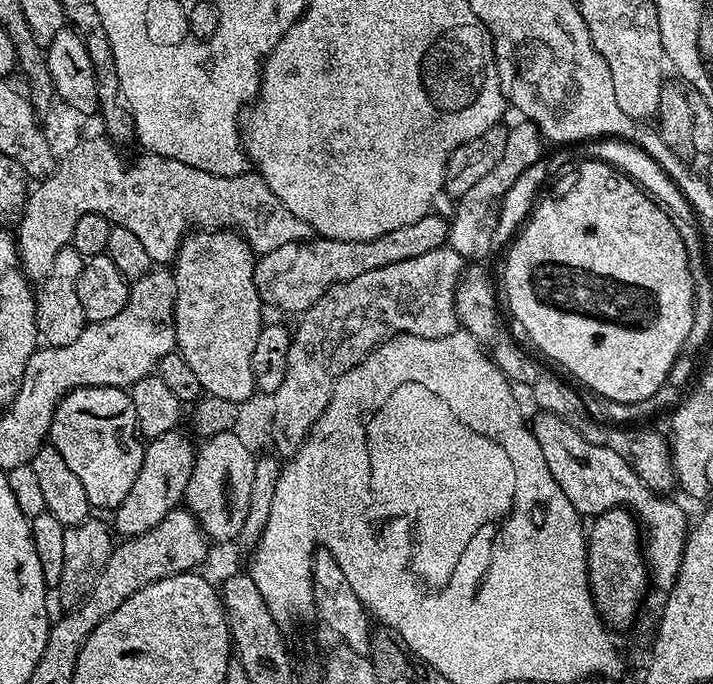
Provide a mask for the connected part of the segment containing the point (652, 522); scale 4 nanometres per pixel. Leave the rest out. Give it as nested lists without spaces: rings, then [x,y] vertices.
[[[537,411],[535,415],[536,417],[531,417],[530,420],[532,433],[534,438],[538,438],[542,458],[546,458],[546,467],[550,469],[554,482],[558,482],[558,486],[562,486],[562,494],[566,494],[566,498],[570,498],[570,506],[574,506],[574,510],[578,510],[581,517],[584,518],[601,516],[611,508],[627,508],[643,529],[642,547],[648,565],[651,587],[653,589],[661,588],[661,593],[667,594],[678,578],[678,570],[682,570],[682,554],[686,550],[690,531],[690,520],[688,524],[687,514],[674,501],[668,500],[672,498],[659,492],[651,492],[642,482],[642,478],[638,478],[638,474],[632,468],[632,461],[623,451],[615,452],[608,444],[586,442],[586,438],[582,438],[582,434],[578,434],[578,430],[574,430],[574,426],[570,426],[570,422],[558,418],[558,414]]]

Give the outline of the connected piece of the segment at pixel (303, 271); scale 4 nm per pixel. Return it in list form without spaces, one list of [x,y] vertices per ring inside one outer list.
[[[436,215],[418,218],[418,222],[410,222],[410,226],[401,226],[398,230],[390,230],[390,234],[382,234],[382,238],[362,242],[309,238],[265,252],[257,259],[254,272],[260,299],[265,305],[273,304],[284,312],[302,314],[335,284],[359,278],[366,274],[366,270],[378,270],[382,266],[391,266],[393,262],[406,262],[406,258],[419,258],[422,254],[430,254],[430,250],[445,247],[450,224],[445,217],[443,220]]]

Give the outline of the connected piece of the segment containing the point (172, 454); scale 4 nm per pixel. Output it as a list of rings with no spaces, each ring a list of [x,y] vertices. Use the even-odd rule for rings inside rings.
[[[167,432],[157,440],[147,441],[142,470],[138,470],[138,478],[134,486],[130,486],[130,494],[126,494],[124,501],[114,509],[114,528],[121,537],[146,534],[146,530],[158,526],[158,522],[162,522],[162,518],[166,518],[166,514],[170,514],[183,501],[198,451],[197,445],[192,445],[193,437],[185,432]]]

